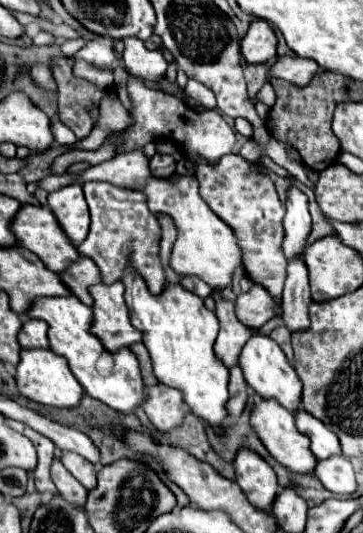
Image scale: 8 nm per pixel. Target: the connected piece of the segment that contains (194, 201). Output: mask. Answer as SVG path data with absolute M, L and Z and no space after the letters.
M178 175L178 177L168 177L168 179L158 179L158 177L150 177L148 183L138 189L138 187L128 187L132 191L142 191L146 195L148 201L148 209L152 211L152 215L168 215L174 221L174 227L178 231L176 241L172 245L172 253L170 253L170 267L178 273L178 275L196 275L202 281L206 281L212 289L222 291L226 285L232 283L234 277L234 269L242 267L242 251L238 249L238 243L234 241L234 231L218 217L214 215L214 211L208 207L208 203L200 197L198 193L198 181L192 175Z

